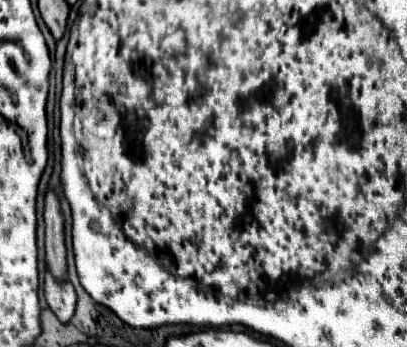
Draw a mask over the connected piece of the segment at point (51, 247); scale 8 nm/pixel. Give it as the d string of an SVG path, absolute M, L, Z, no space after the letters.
M47 191L43 217L45 217L45 251L47 251L49 269L57 279L65 279L67 263L65 263L65 243L63 243L63 217L59 209L59 199L53 191Z

